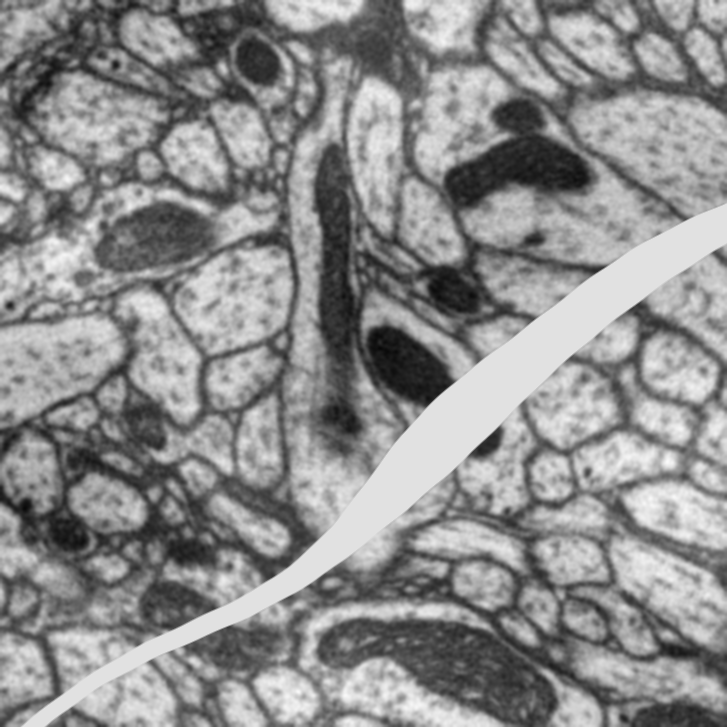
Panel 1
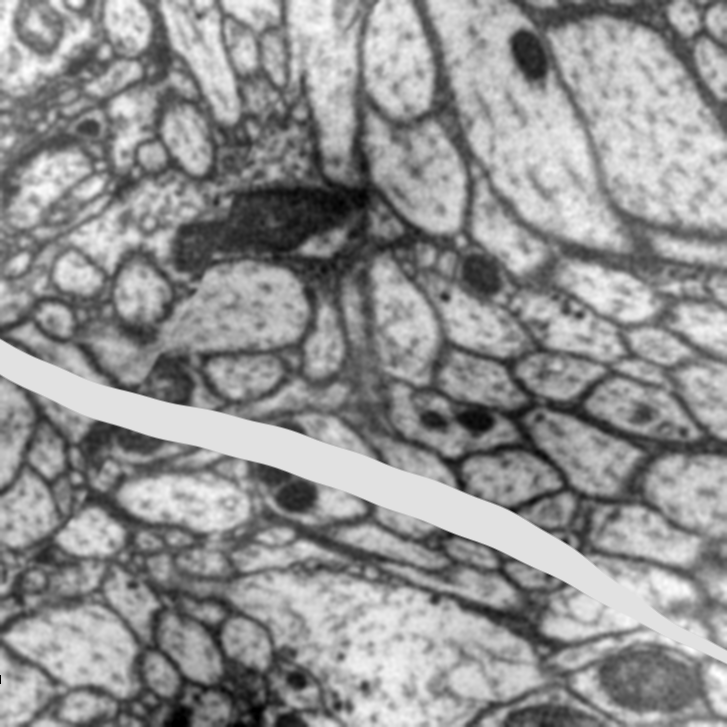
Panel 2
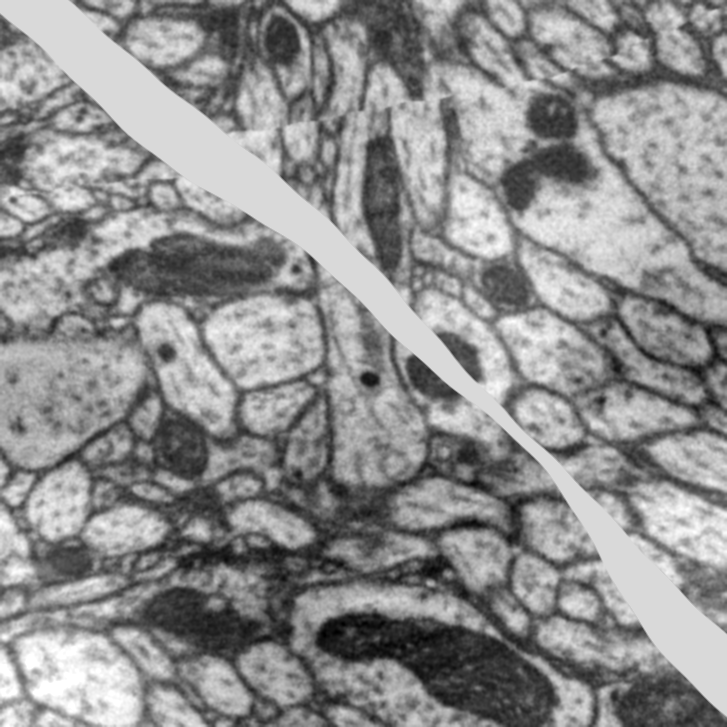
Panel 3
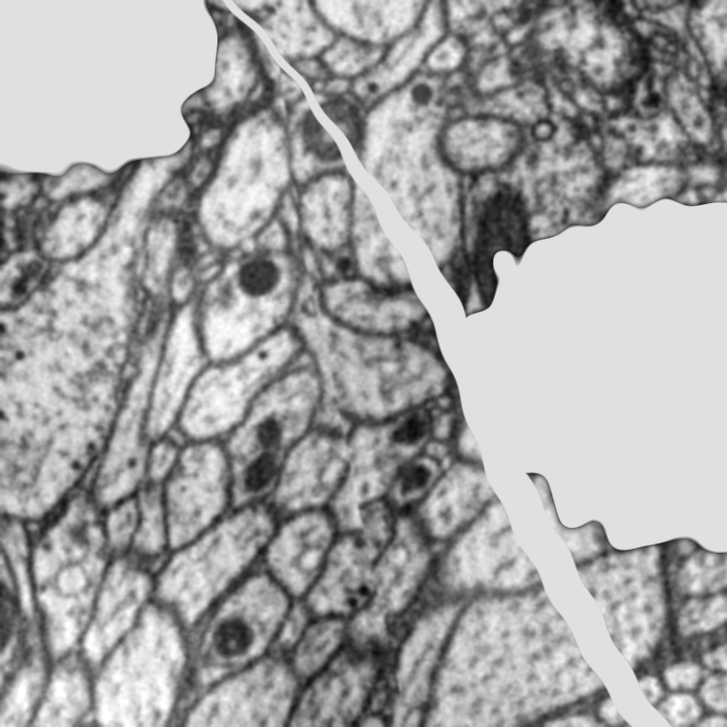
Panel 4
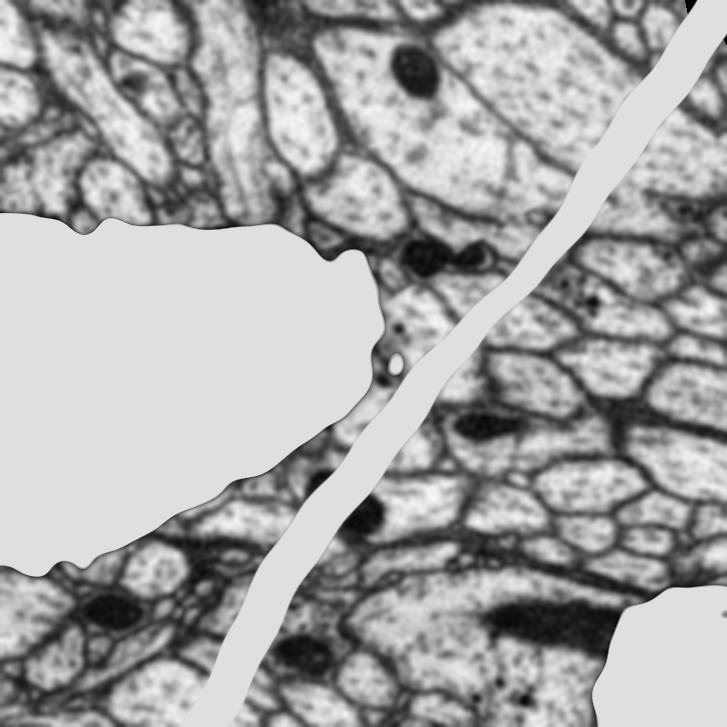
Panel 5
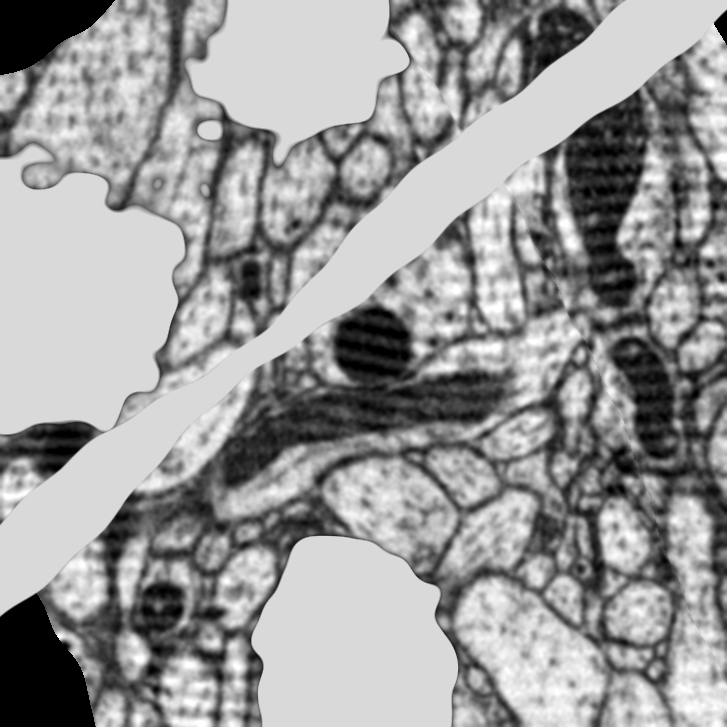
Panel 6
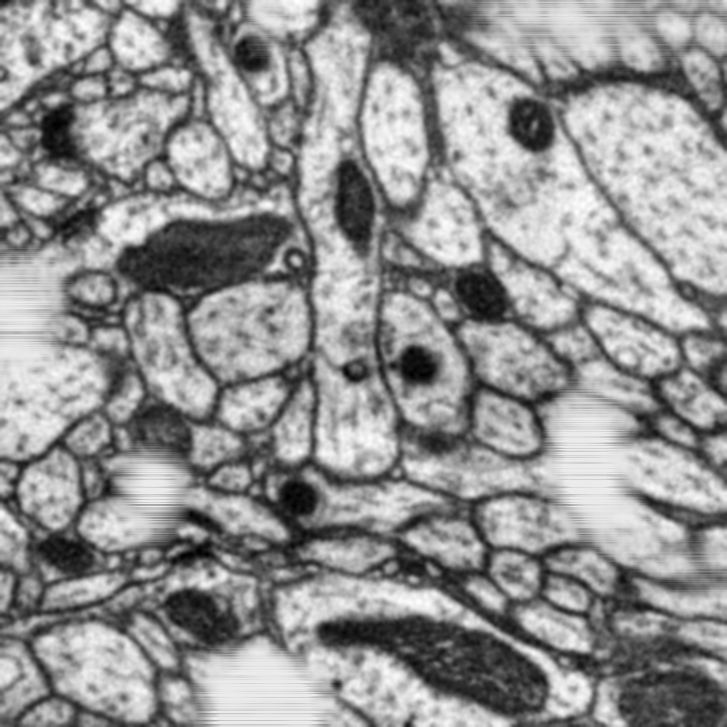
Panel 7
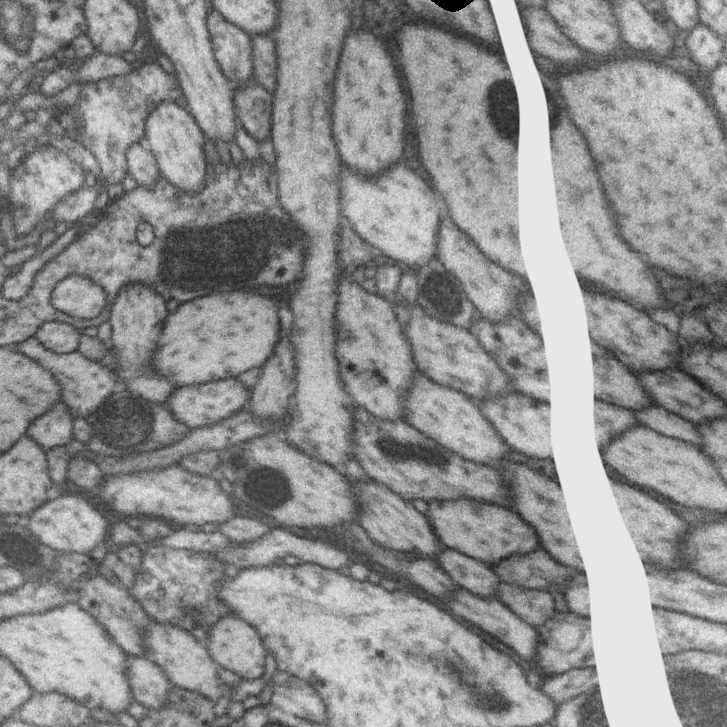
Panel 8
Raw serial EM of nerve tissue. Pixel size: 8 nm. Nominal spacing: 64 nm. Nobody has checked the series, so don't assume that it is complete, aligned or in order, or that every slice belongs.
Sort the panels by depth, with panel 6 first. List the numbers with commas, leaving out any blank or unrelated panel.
6, 1, 3, 7, 5, 8, 2, 4

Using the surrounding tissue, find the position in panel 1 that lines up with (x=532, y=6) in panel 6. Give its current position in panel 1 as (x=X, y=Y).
(x=570, y=688)

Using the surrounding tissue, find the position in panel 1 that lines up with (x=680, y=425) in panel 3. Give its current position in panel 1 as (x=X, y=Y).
(x=645, y=464)

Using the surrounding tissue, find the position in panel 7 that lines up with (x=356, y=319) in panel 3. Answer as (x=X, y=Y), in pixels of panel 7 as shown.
(x=347, y=301)

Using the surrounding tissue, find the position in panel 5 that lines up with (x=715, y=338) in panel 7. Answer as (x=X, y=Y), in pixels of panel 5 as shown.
(x=720, y=247)

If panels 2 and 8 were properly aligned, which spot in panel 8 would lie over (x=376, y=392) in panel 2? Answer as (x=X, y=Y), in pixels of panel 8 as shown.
(x=327, y=411)

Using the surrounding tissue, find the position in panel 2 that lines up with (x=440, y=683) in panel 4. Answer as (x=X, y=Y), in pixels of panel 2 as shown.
(x=682, y=212)

